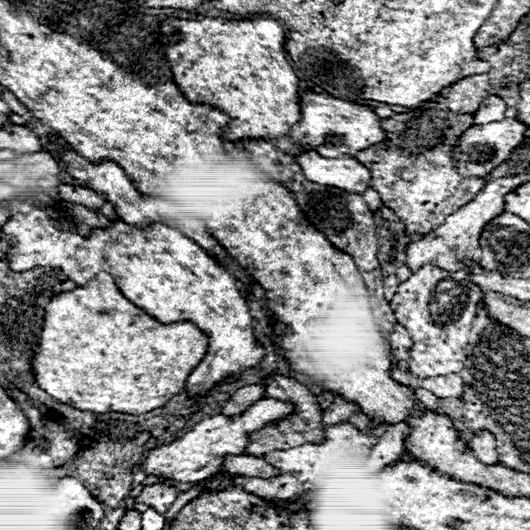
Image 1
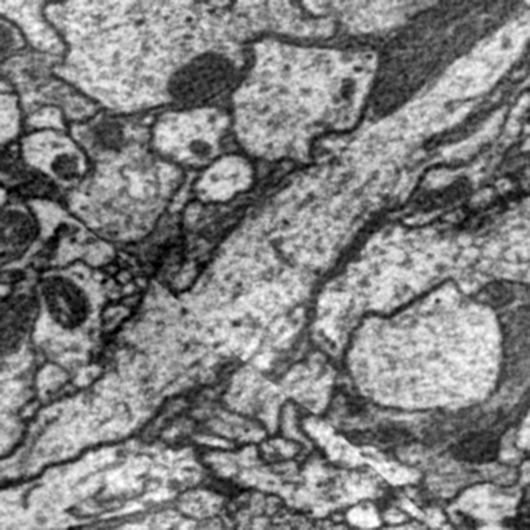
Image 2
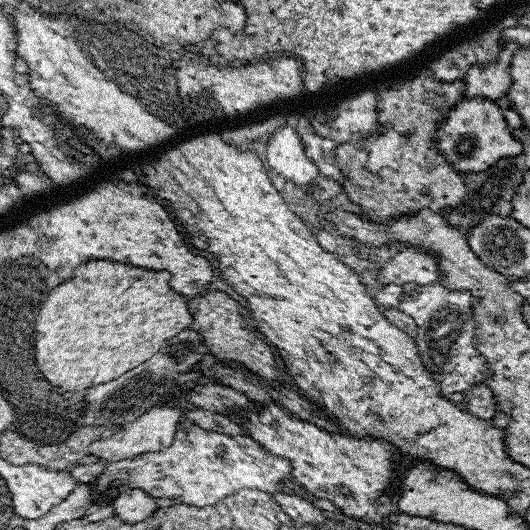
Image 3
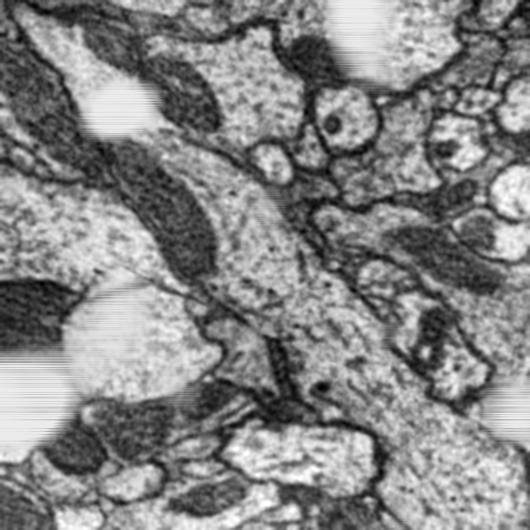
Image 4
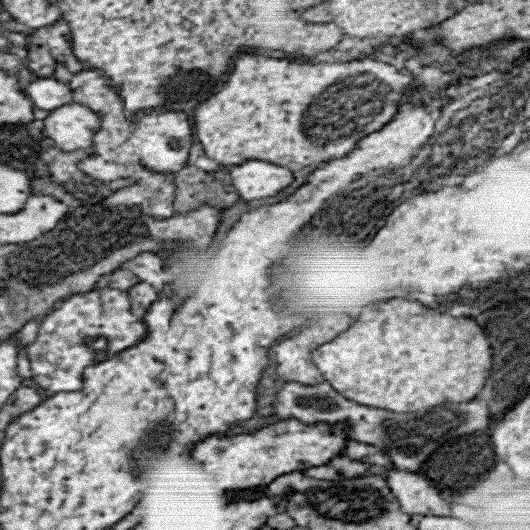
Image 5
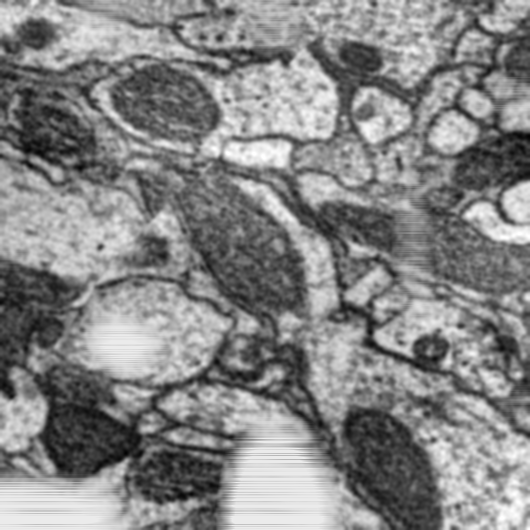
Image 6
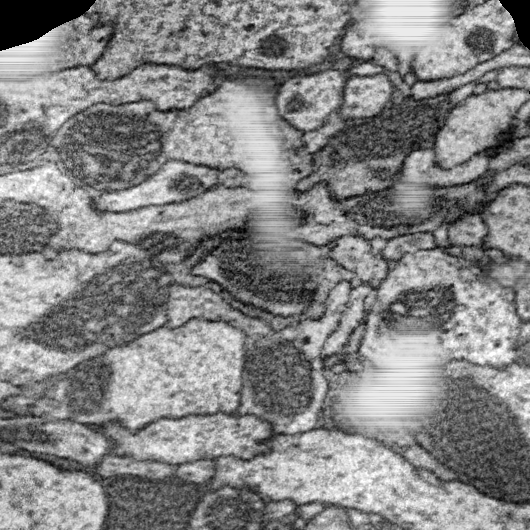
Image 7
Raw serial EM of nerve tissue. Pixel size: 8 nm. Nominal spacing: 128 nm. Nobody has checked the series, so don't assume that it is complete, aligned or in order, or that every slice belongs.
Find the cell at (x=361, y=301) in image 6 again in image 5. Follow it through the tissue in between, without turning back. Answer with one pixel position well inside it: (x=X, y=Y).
(x=150, y=270)

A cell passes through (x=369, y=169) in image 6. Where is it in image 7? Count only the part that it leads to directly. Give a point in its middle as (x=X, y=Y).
(x=296, y=164)

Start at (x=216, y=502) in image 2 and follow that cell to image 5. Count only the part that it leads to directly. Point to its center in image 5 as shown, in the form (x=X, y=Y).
(x=281, y=522)

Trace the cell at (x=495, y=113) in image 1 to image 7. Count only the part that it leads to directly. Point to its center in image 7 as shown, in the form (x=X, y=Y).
(x=384, y=57)

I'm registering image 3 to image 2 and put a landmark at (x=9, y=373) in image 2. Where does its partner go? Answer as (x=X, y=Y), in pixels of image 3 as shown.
(x=506, y=386)

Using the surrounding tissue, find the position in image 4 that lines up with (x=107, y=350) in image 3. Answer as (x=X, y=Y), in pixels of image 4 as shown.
(x=128, y=372)

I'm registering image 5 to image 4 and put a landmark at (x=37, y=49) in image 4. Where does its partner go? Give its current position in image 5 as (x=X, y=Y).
(x=488, y=82)

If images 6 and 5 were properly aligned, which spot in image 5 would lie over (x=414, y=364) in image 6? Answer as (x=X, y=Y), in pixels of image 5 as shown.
(x=123, y=358)

